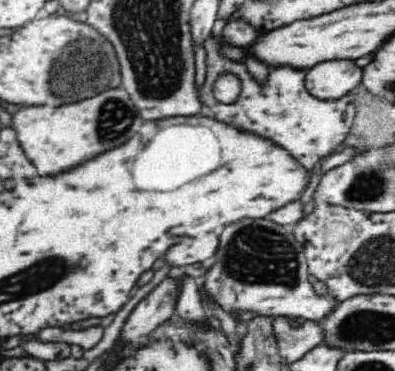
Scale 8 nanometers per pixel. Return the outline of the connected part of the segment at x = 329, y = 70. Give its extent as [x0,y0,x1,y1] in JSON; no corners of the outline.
[304,60,363,101]

